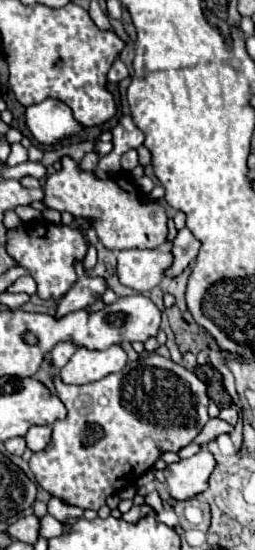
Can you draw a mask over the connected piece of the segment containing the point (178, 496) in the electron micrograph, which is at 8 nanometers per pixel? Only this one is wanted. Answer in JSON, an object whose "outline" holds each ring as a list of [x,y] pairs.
{"outline":[[[209,450],[167,466],[167,488],[175,500],[189,500],[207,490],[207,480],[215,468],[215,458]]]}

